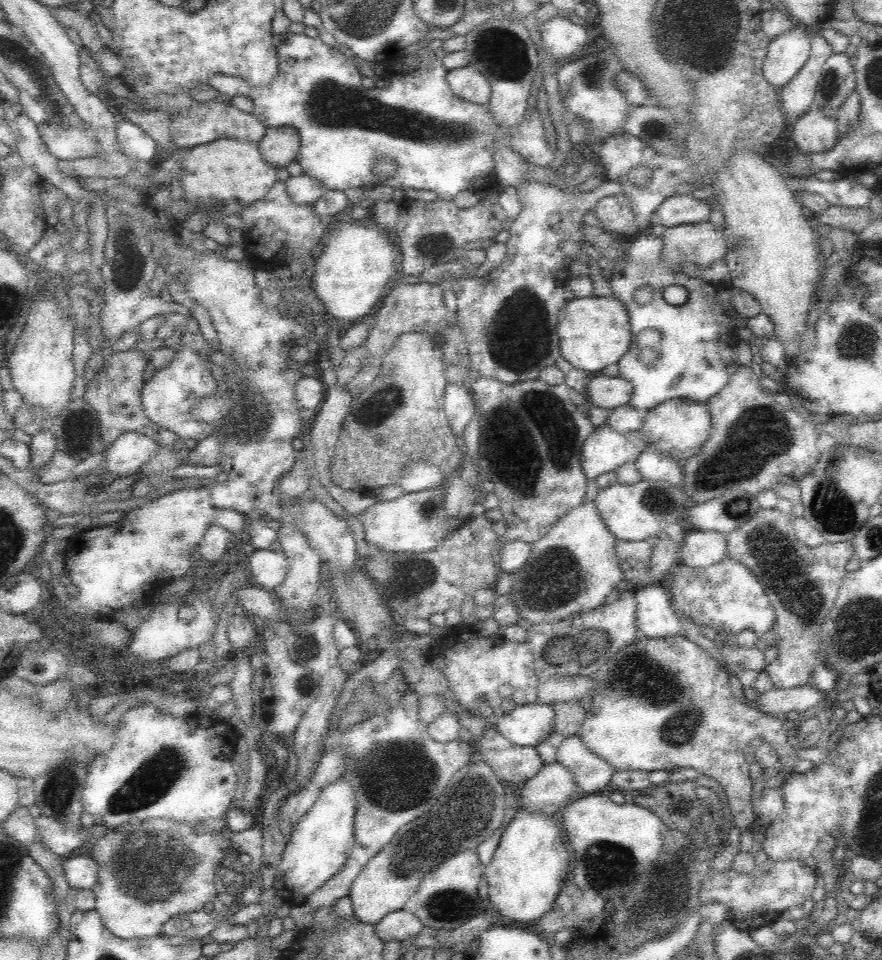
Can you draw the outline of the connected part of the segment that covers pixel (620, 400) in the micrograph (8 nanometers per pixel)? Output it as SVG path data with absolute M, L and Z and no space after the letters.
M600 375L588 381L586 396L593 406L613 410L628 405L634 392L631 382L617 376Z

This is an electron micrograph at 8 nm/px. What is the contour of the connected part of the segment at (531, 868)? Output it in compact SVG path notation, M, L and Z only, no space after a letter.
M519 810L504 830L490 863L483 867L492 910L512 922L532 924L553 910L558 892L570 880L570 849L558 816Z

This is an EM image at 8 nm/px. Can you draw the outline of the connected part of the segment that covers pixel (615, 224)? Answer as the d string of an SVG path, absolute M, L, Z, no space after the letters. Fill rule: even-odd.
M622 194L603 198L595 207L595 216L604 230L611 234L634 234L640 228L637 225L629 200Z

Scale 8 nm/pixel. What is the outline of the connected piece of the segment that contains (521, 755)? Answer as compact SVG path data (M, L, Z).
M493 726L491 729L484 729L482 736L473 743L478 758L484 761L504 784L521 784L532 778L545 764L540 758L536 747L513 745L507 738L504 738Z

